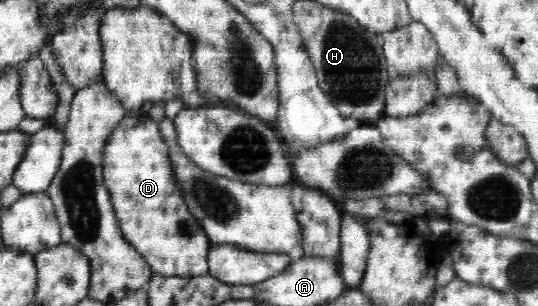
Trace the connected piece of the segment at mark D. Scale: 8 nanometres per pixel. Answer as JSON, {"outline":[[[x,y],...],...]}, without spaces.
{"outline":[[[142,108],[128,110],[114,126],[102,149],[103,180],[116,219],[125,241],[141,254],[152,275],[208,275],[208,254],[212,244],[178,190],[159,123],[147,113]]]}

